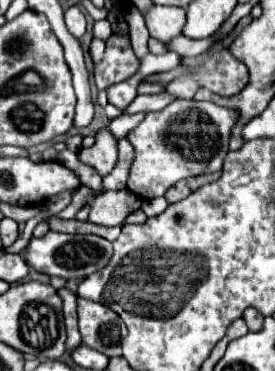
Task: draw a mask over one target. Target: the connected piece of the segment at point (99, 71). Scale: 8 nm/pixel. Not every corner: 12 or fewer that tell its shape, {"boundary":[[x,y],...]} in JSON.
{"boundary":[[129,33],[107,39],[103,61],[95,67],[99,89],[133,77],[141,61]]}

